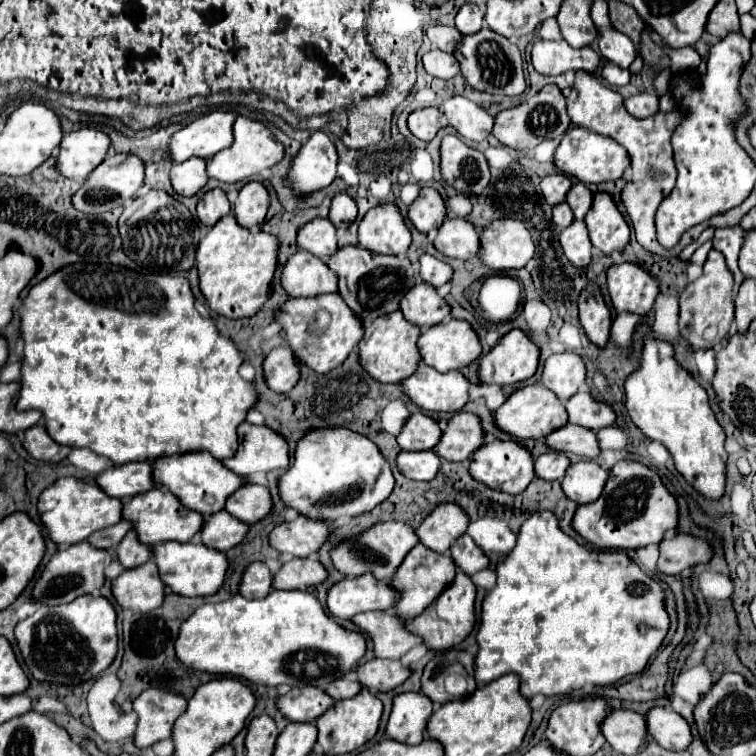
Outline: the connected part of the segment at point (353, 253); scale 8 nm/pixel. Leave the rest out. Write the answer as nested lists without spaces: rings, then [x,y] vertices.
[[[346,245],[328,257],[326,263],[338,273],[338,293],[364,323],[372,323],[376,317],[396,311],[400,299],[416,285],[416,271],[406,255],[372,255],[372,251],[360,249],[360,245]]]

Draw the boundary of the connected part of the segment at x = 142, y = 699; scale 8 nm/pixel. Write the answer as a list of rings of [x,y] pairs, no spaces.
[[[148,687],[134,699],[138,713],[136,747],[150,747],[172,735],[174,721],[186,711],[186,697],[164,687]]]

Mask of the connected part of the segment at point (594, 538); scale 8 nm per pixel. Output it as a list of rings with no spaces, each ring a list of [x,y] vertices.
[[[622,459],[612,467],[608,483],[598,501],[578,507],[574,515],[574,529],[598,547],[646,547],[650,543],[660,543],[666,531],[678,529],[678,501],[648,465]]]

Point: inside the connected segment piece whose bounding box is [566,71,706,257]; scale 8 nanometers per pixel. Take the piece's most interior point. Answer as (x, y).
(591, 104)

